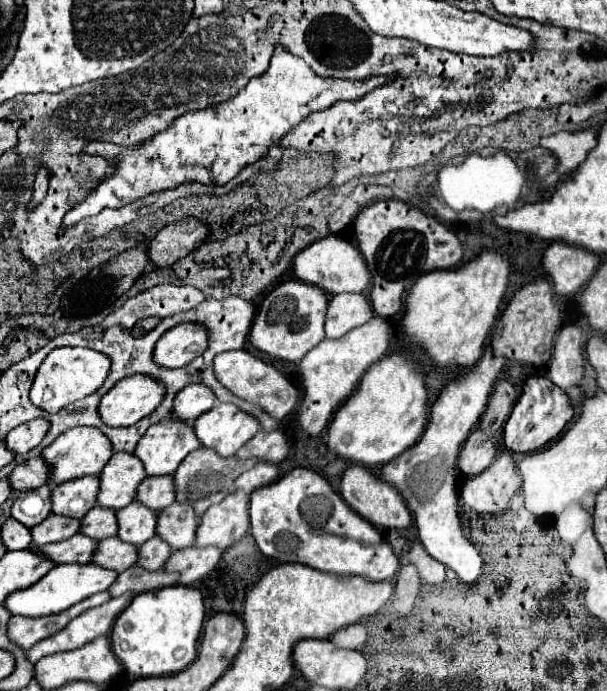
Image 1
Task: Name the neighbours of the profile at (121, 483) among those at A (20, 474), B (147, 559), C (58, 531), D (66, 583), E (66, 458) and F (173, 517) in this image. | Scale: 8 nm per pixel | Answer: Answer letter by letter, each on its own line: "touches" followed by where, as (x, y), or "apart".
A: apart
B: apart
C: apart
D: apart
E: touches (105, 464)
F: apart

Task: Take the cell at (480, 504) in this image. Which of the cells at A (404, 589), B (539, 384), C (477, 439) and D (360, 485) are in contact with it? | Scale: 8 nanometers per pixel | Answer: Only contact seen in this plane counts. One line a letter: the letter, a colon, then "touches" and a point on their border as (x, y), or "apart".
A: apart
B: touches (509, 451)
C: touches (487, 466)
D: apart

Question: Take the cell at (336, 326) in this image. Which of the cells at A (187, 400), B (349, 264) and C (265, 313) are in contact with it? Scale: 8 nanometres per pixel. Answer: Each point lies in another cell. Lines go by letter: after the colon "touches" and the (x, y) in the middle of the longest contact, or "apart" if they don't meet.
A: apart
B: touches (347, 292)
C: touches (324, 318)

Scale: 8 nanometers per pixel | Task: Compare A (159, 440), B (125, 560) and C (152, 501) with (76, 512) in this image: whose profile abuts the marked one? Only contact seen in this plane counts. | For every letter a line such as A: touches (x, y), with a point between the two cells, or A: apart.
A: apart
B: apart
C: apart

